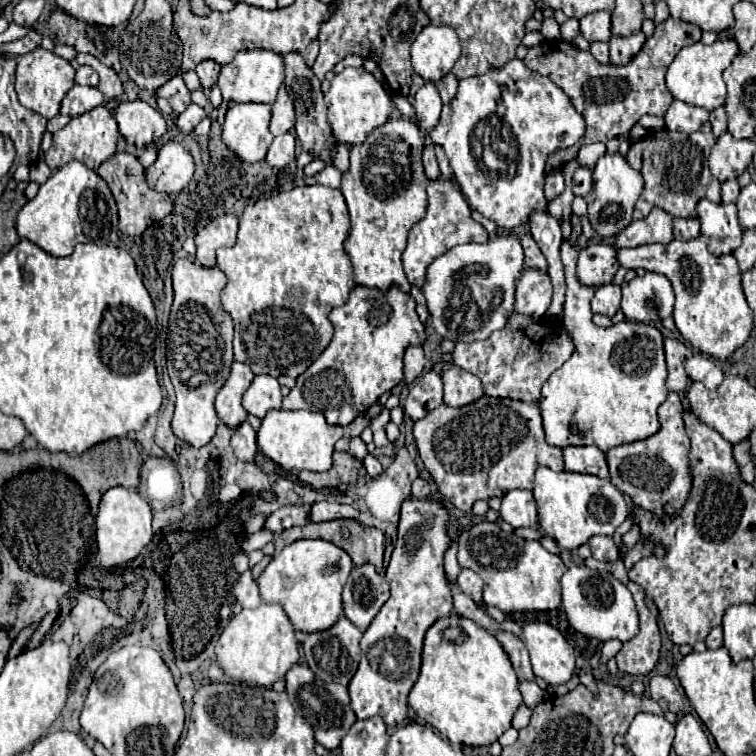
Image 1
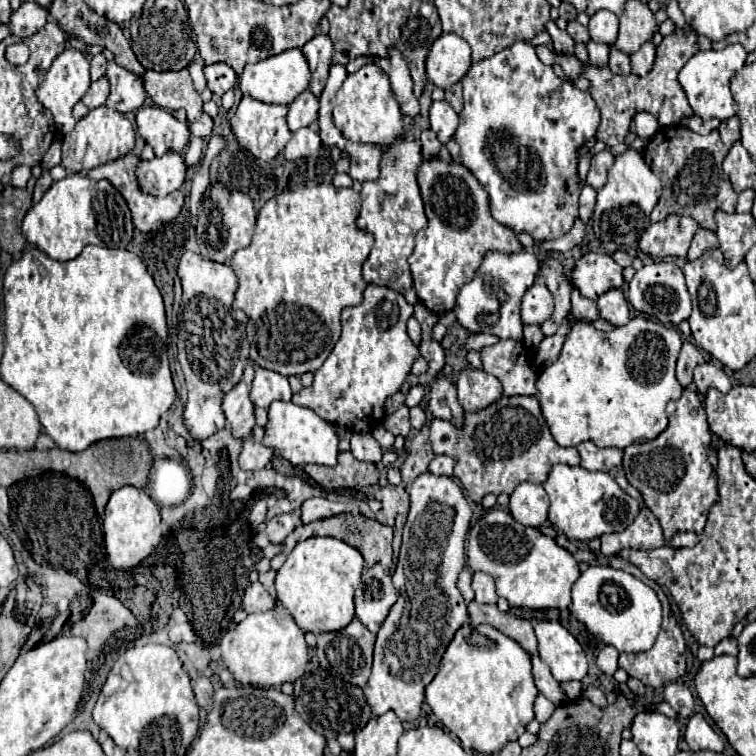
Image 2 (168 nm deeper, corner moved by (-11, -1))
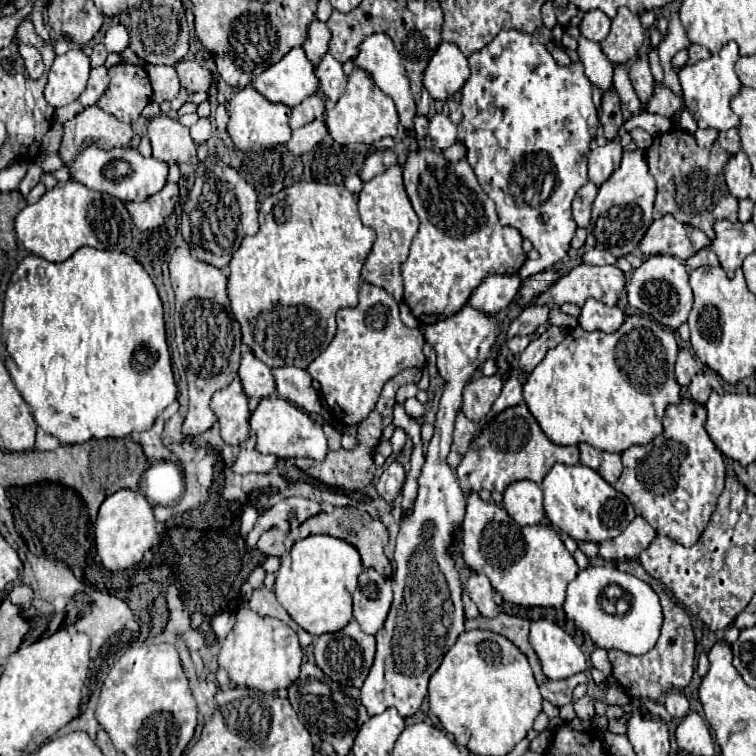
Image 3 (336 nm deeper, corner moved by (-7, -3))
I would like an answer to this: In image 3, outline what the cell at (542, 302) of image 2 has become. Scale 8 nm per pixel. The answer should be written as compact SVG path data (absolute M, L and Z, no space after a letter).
M527 305L519 317L515 317L509 325L509 331L507 331L507 337L513 337L513 335L529 335L533 333L539 325L547 323L549 319L549 307L547 305Z

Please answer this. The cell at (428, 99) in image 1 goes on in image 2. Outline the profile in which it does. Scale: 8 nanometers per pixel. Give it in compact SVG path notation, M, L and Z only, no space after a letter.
M435 101L429 109L429 117L431 117L431 129L437 133L437 139L441 143L447 143L459 125L459 115L451 109L451 105L447 105L447 101Z

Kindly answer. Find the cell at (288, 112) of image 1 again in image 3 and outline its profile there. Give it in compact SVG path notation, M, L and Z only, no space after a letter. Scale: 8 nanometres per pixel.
M311 95L307 97L303 103L299 103L297 107L291 109L291 119L289 119L289 125L291 129L297 129L297 127L303 127L305 123L311 123L319 117L323 117L323 111L325 111L325 105L323 105L323 99L321 95Z

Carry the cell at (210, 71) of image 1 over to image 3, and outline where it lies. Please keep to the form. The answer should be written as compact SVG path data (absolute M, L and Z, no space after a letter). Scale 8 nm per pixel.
M185 59L179 61L175 65L177 75L183 83L183 87L189 93L197 93L197 91L209 91L209 95L217 95L217 77L213 71L209 71L207 67L203 67L201 63L197 63L195 59Z

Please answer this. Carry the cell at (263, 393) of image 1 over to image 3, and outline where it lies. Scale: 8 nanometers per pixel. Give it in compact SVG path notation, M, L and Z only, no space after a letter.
M243 351L239 377L249 397L265 399L275 395L275 377L271 375L271 369L259 359L255 359L251 351Z

